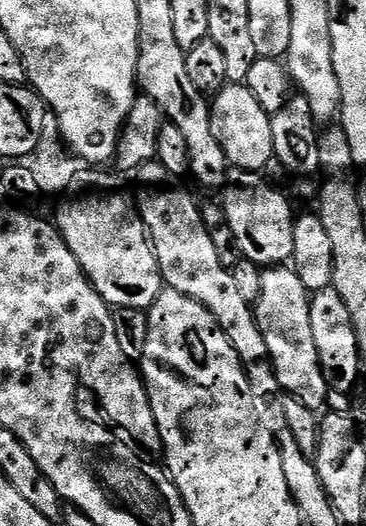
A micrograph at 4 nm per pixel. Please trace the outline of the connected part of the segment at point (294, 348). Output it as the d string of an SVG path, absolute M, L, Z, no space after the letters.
M288 265L261 270L260 280L262 289L255 301L254 310L262 329L262 337L266 337L266 349L270 349L278 385L291 398L302 401L306 409L323 412L329 389L322 365L318 361L314 333L310 329L310 293L306 285L298 281L298 273Z

